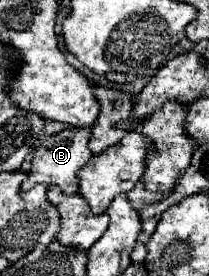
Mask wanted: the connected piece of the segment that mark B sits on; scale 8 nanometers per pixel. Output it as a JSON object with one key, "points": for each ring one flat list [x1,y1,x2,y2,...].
{"points":[[66,127,64,131,46,137,32,153,32,161,30,161,30,171,28,171,28,179,22,181,22,189,32,189,36,183,44,183,44,185,58,185,62,189,64,195,76,195,78,193,78,177,76,171,80,167,84,167,90,159,92,153,88,149,88,139,90,139,92,131,88,127]]}

